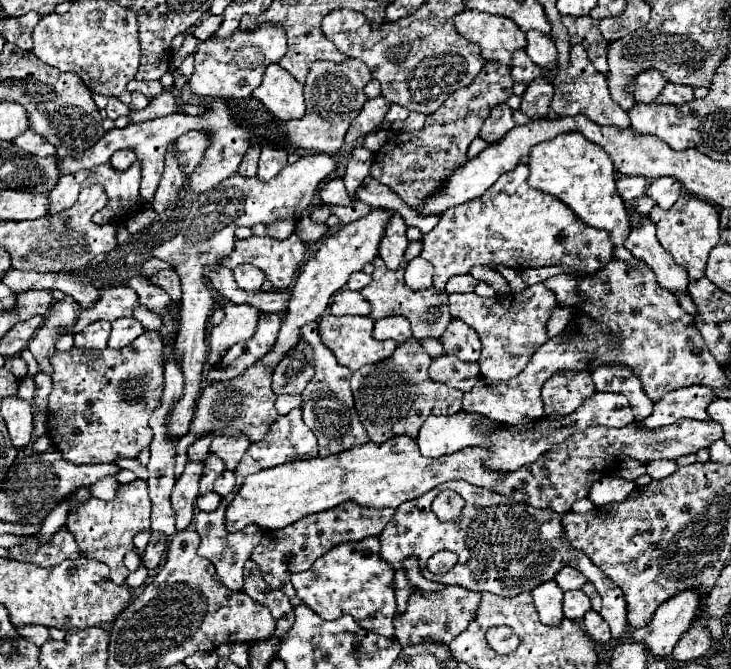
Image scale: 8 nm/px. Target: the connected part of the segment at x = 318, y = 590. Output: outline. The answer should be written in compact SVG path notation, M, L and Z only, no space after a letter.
M366 537L362 541L336 545L324 557L320 557L308 571L292 575L296 595L322 619L330 621L342 615L352 615L362 629L384 637L393 637L396 613L393 571L390 571L388 563L380 559L378 551L378 537Z

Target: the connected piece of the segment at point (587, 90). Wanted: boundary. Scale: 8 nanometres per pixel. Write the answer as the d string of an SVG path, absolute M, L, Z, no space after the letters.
M572 45L572 49L570 49L570 65L556 73L554 99L552 99L550 107L560 117L586 115L588 119L592 119L598 125L610 125L610 127L616 127L620 131L630 129L628 113L624 109L620 109L618 103L610 97L610 91L608 91L608 85L606 85L606 77L592 67L592 63L586 57L582 45Z

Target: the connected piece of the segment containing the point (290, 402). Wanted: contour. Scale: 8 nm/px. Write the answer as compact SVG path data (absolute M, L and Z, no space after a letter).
M282 395L276 399L276 411L284 415L284 413L290 413L294 407L300 407L300 403L302 403L300 395Z

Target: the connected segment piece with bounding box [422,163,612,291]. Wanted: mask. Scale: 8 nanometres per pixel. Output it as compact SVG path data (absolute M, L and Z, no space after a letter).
M520 163L514 171L502 175L488 195L446 211L440 223L422 237L422 257L434 265L436 291L442 291L451 277L470 273L474 265L504 265L516 271L558 265L596 273L612 261L610 235L584 225L562 201L530 187L528 175L528 165Z

